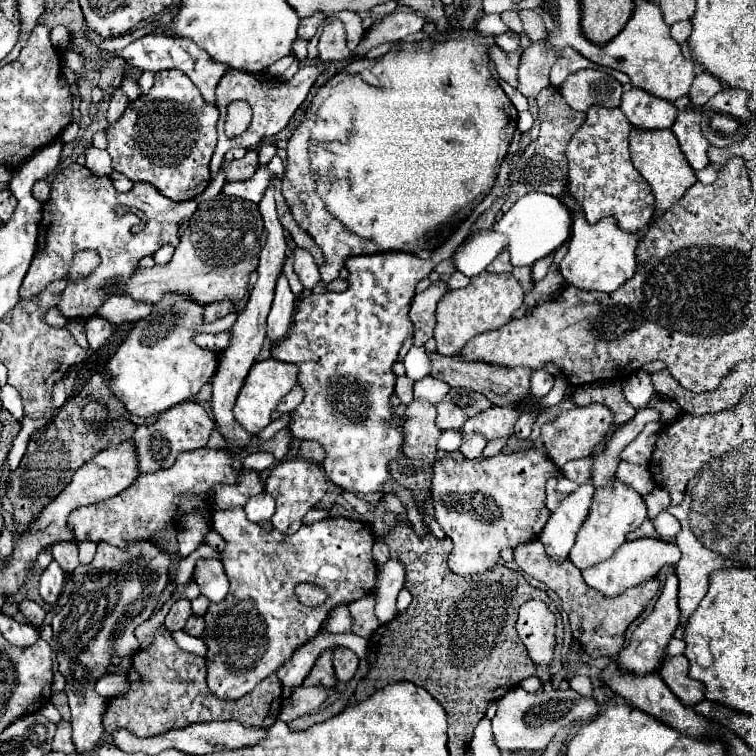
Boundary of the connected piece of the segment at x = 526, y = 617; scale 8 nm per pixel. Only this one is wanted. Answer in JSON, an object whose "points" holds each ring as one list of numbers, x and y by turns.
{"points":[[529,600,519,608,517,634,539,668,547,668,555,648,555,616,541,600]]}

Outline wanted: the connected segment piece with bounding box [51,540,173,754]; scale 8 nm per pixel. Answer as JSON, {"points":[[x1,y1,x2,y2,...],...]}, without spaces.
{"points":[[135,540,127,548,117,548,107,542,97,544,97,554,91,564,79,564,73,572,73,590,69,594,67,604,55,614,53,618,53,646,57,652,59,672,65,676,65,694,69,698,71,708,71,726,73,726,73,744,75,752,87,754,95,750,103,736,103,704,105,700,95,694,93,684,99,676,105,674,105,668,109,666,109,658,113,654,119,656,131,656,135,648,139,648,139,642,133,634,133,630,145,622,153,614,153,606,157,604,161,592,169,584,169,574,157,574,155,568,171,568,173,564,173,552,159,548,151,540]]}

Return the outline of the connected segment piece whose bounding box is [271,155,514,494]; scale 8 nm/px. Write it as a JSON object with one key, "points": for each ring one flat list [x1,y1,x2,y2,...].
{"points":[[512,155,506,156,505,159,507,160,505,160,501,165,496,180,497,182,495,183,496,185,492,188,491,192,479,205,476,206,471,216,452,232,452,237,449,237,444,242,444,245,434,251,431,260,421,260,421,258,417,258,415,254,407,254,407,252,383,252,383,254,373,254,373,256,355,256,355,258,349,258,349,260,345,262,345,267,350,273,349,278,347,278,349,288,347,288,345,292,309,294,309,296,301,298,301,300,297,302,297,308,295,308,295,314,293,314,293,322,291,322,291,328,289,328,289,334,287,334,283,340,279,340,279,342,275,342,275,344,271,346,271,356,273,356,275,360,289,362,289,364,295,364,295,366,299,368,297,382,299,382,299,386,305,390,305,398,303,398,303,402,301,402,293,412,291,412,291,424,289,424,291,436,297,438,297,440,317,440,317,442,323,446,323,450,325,450,325,474,329,476,329,480,331,480,333,484,341,486,343,490,353,492,353,494,373,494,373,492,379,492,379,490,385,486,385,482,391,478,389,464,395,462,395,460,399,460,399,458,403,458,403,422,401,422,401,418,395,420,395,412,393,412,391,402,389,402,391,394,395,392,395,378,397,378,397,376,391,372,391,366,393,366,393,362,395,362,397,356,399,356,399,350,401,350,401,346,403,346,403,340,413,338,413,334,415,334,415,326,413,326,413,322,411,322,411,318,409,318,409,304,411,304,411,298,413,298,413,294,415,294,415,286,417,286,419,280,427,278,429,272,431,272,437,264,452,257,457,247,470,235,470,228,477,218,488,210,501,196,504,186,509,178,511,170,509,167,513,162,513,157,514,156]]}

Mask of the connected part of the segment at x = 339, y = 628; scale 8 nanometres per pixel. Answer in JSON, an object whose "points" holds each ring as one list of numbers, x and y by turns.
{"points":[[337,606,329,612,325,620,325,630,331,634,345,634,351,628,351,614,347,606]]}

